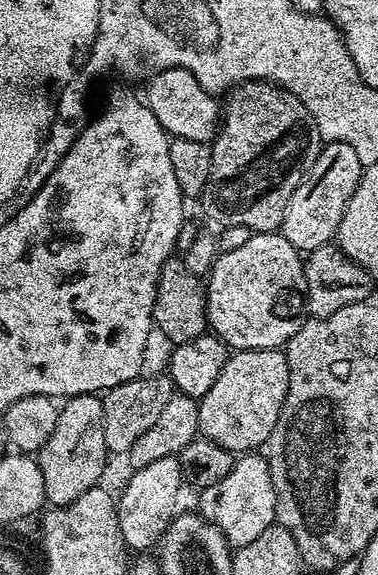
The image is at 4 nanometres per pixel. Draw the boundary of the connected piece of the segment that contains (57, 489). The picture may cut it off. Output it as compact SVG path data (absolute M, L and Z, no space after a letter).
M91 394L69 397L59 407L52 438L48 438L48 442L44 442L44 446L36 454L40 474L44 474L44 494L47 501L54 506L71 504L89 488L99 487L107 457L102 396Z

